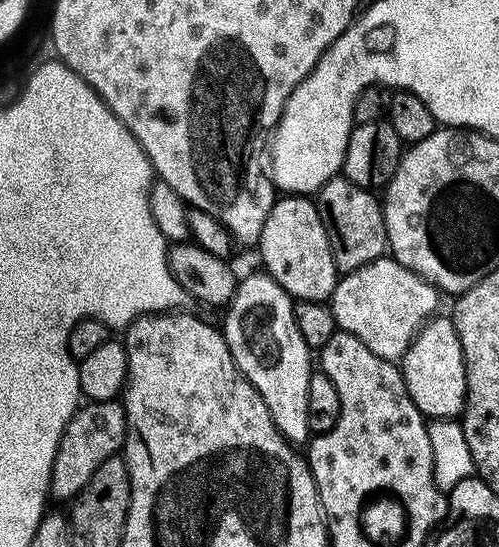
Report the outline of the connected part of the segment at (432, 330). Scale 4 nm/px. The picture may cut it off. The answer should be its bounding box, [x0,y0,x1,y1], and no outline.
[400,316,466,419]

